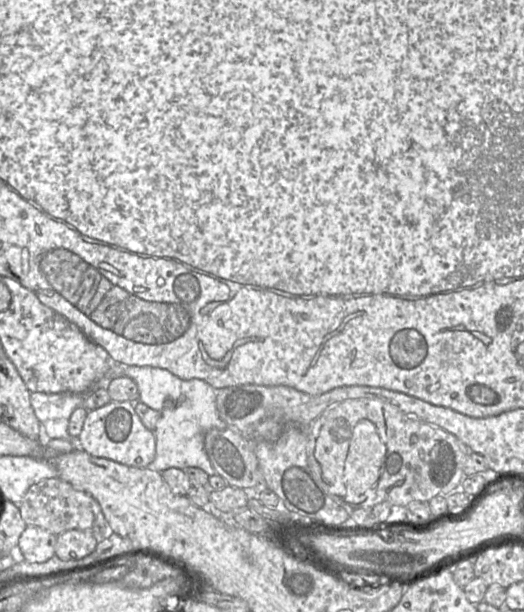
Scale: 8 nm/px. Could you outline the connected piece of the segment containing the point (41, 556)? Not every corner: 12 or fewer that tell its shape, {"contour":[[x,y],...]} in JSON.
{"contour":[[27,526],[18,542],[24,561],[55,555],[57,535]]}

